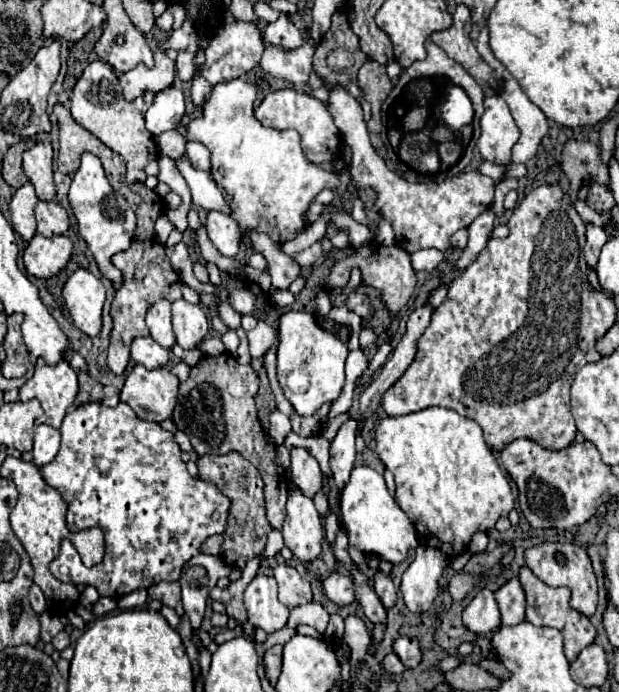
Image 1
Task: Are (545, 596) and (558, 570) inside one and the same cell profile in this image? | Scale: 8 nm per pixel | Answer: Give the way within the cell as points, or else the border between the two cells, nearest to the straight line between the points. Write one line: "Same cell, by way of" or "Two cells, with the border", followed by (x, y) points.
Two cells, with the border (525, 566), (528, 566), (538, 579), (541, 579), (550, 587), (569, 587), (572, 609), (590, 618)

